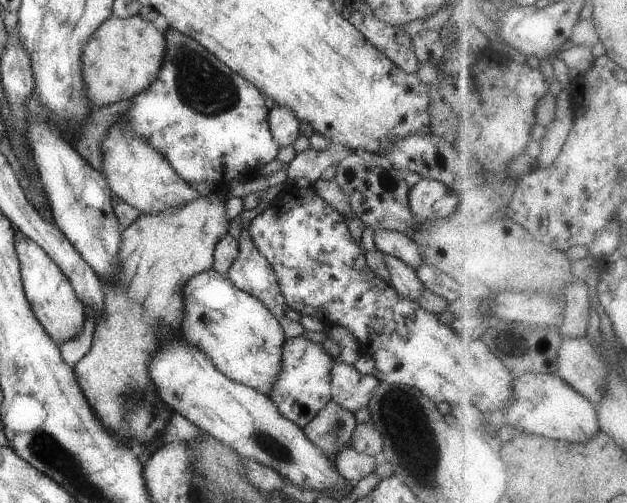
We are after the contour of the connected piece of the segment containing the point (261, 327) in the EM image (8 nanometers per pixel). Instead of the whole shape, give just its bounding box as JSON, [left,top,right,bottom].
[180,268,285,396]

